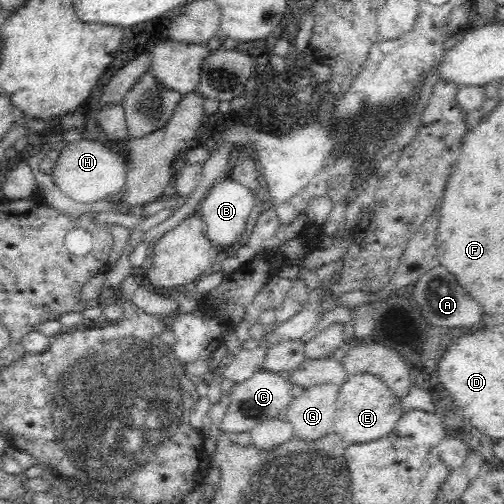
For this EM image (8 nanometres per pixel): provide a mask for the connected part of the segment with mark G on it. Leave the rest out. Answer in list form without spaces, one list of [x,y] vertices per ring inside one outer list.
[[[316,384],[304,388],[304,392],[288,405],[284,419],[292,425],[295,438],[314,442],[333,432],[340,387]]]

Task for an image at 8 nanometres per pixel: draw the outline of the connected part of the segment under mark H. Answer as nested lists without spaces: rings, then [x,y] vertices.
[[[80,139],[70,141],[61,148],[51,175],[53,183],[66,196],[76,202],[87,203],[118,197],[126,184],[127,168],[123,157],[116,150],[107,148],[98,141]]]

